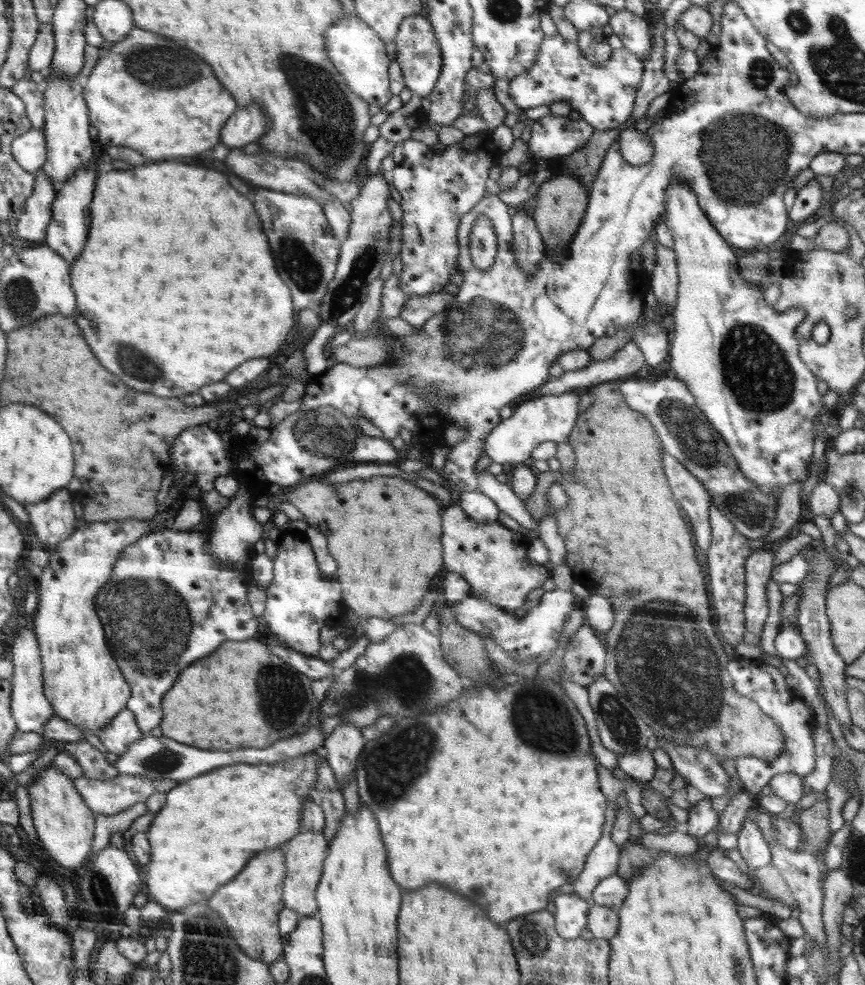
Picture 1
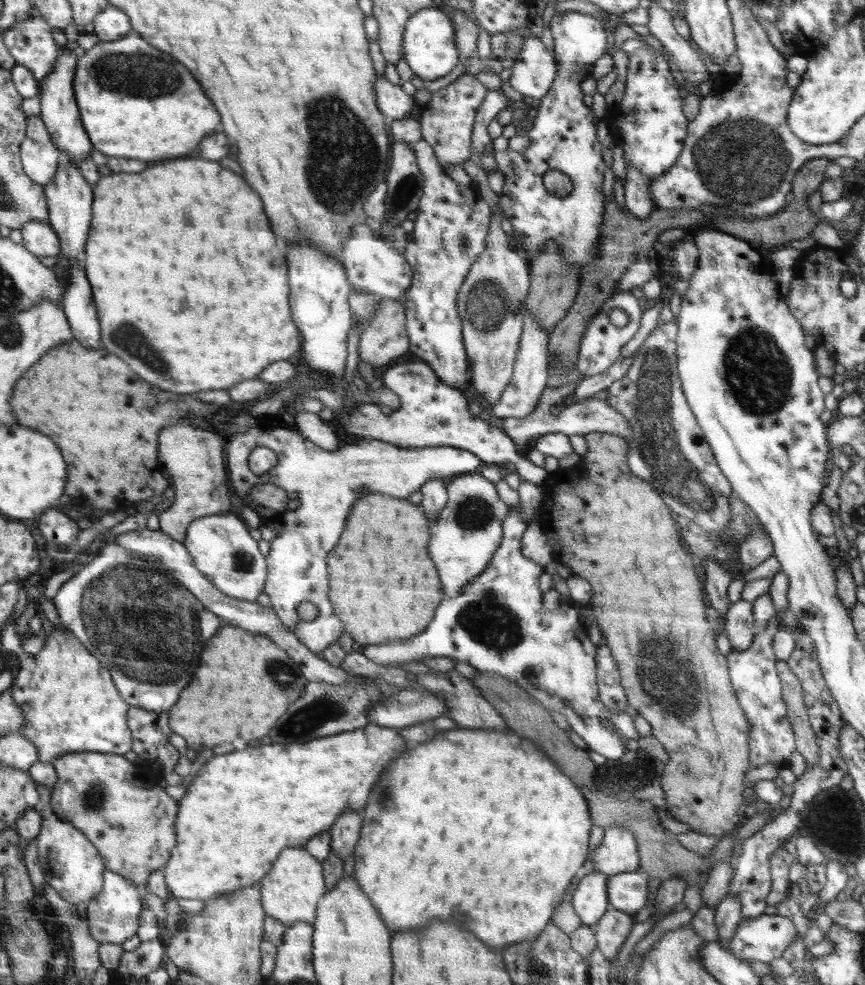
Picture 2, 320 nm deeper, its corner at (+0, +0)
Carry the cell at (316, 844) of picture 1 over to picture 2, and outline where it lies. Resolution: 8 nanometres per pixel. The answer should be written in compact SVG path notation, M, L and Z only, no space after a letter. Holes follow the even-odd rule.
M304 847L285 850L259 884L262 888L263 906L267 916L278 918L287 927L303 921L314 925L319 901L328 891L323 862L320 862L319 858L312 857Z

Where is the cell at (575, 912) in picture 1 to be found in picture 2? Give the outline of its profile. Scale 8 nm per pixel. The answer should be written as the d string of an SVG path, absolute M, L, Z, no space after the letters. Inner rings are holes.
M593 872L576 882L570 904L584 925L592 926L597 923L610 908L608 878L602 872Z

